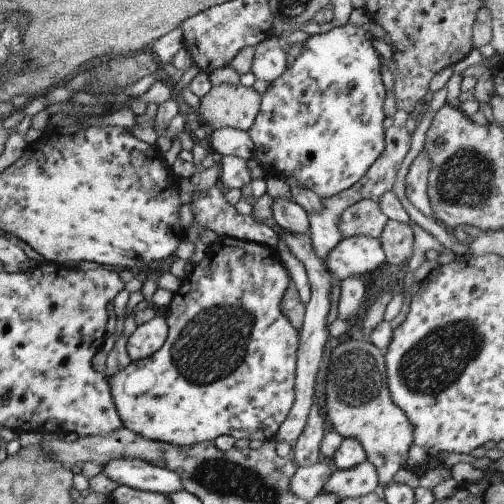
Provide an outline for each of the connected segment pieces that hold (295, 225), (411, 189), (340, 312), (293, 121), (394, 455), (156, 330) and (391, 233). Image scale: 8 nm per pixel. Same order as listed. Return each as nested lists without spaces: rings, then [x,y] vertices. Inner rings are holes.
[[[273,198],[269,205],[271,210],[271,222],[275,226],[281,226],[283,230],[291,230],[293,234],[308,234],[309,222],[307,222],[307,214],[292,199]]]
[[[422,148],[411,161],[407,174],[404,176],[404,193],[417,212],[423,214],[425,218],[433,219],[433,212],[429,208],[429,199],[426,193],[429,168],[431,168],[431,158]]]
[[[358,276],[342,280],[339,284],[339,298],[337,298],[337,318],[355,320],[353,322],[353,326],[355,326],[360,316],[359,308],[361,308],[366,289],[367,287]]]
[[[345,24],[345,26],[338,26],[331,31],[318,35],[308,35],[303,44],[303,50],[301,54],[294,58],[293,64],[285,69],[285,72],[271,81],[271,84],[267,86],[267,90],[260,94],[259,110],[255,115],[251,128],[246,130],[253,142],[253,156],[262,170],[268,176],[281,175],[284,177],[291,176],[299,186],[307,188],[307,190],[313,191],[318,197],[325,196],[325,198],[331,198],[339,192],[343,192],[347,186],[353,186],[353,182],[357,182],[361,178],[362,174],[365,174],[365,170],[369,168],[369,164],[372,164],[373,160],[382,154],[383,152],[383,104],[384,104],[384,85],[383,75],[381,74],[380,60],[377,58],[377,52],[373,44],[371,44],[370,34],[366,26],[355,26],[353,24]]]
[[[350,338],[327,352],[321,371],[325,373],[326,419],[335,434],[341,438],[353,438],[362,446],[366,459],[377,474],[377,487],[373,493],[384,499],[383,488],[405,464],[407,450],[414,440],[414,430],[411,430],[403,410],[399,410],[389,398],[383,355],[368,340]]]
[[[160,314],[136,326],[126,339],[126,351],[130,360],[141,360],[159,350],[166,339],[167,326]]]
[[[387,220],[378,239],[383,249],[385,265],[405,269],[405,262],[408,262],[413,252],[413,230],[407,224]]]

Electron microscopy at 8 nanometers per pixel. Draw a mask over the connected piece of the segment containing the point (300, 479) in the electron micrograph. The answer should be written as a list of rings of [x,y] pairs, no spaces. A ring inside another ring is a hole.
[[[323,460],[315,462],[311,466],[296,467],[289,484],[287,484],[287,490],[295,498],[300,498],[308,503],[322,490],[323,484],[327,482],[330,474],[331,470],[329,470],[329,466]]]

